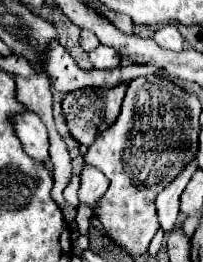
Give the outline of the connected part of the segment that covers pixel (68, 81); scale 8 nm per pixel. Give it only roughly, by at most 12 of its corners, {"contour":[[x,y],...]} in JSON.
{"contour":[[47,46],[43,72],[59,94],[113,88],[151,66],[81,70],[59,46]]}

